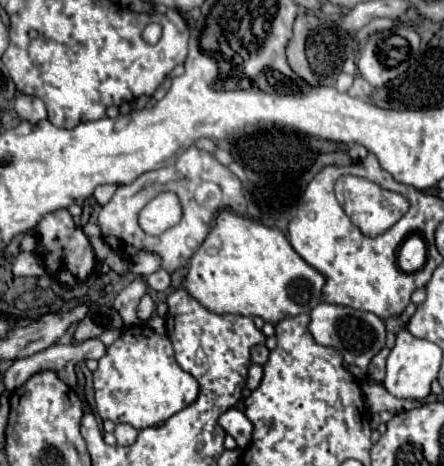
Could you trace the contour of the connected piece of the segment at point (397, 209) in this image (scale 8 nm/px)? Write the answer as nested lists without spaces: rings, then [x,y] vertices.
[[[358,176],[338,178],[334,192],[336,192],[336,198],[338,198],[340,206],[348,214],[348,218],[360,228],[362,234],[366,234],[370,238],[386,232],[390,226],[394,226],[408,212],[408,200],[402,194],[384,190],[378,184],[374,184],[370,180],[364,180],[364,178],[358,178]]]

